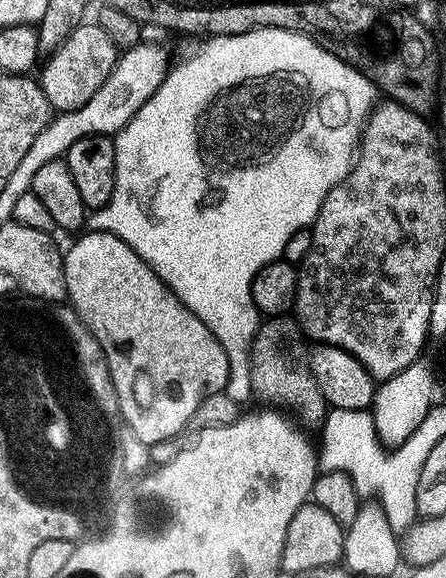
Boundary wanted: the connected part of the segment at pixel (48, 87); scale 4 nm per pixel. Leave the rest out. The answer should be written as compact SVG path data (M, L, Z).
M82 24L42 63L43 75L38 75L37 81L56 111L81 108L81 104L105 84L109 72L115 67L116 57L115 41L105 28L98 24Z

